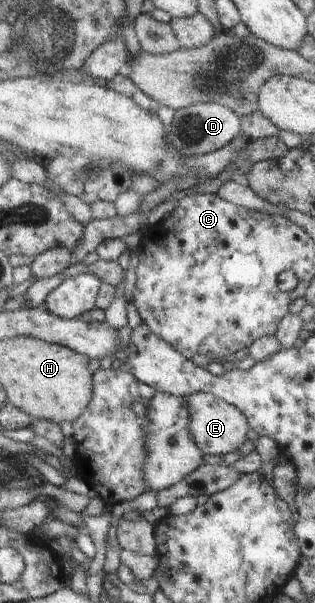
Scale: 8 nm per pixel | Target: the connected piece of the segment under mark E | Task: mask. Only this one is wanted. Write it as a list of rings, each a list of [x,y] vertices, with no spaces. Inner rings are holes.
[[[209,392],[189,394],[189,396],[183,396],[183,398],[187,400],[187,406],[189,406],[189,412],[191,412],[189,428],[191,428],[193,440],[201,448],[203,454],[225,456],[225,454],[237,452],[247,442],[249,421],[240,408]]]

